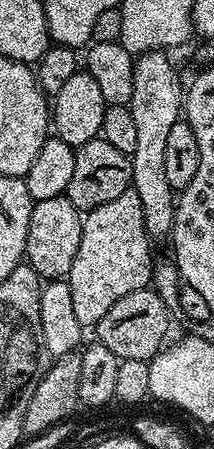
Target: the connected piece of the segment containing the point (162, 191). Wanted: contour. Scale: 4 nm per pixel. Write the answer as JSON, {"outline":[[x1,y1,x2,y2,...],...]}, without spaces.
{"outline":[[154,51,140,54,133,63,133,94,129,108,135,119,135,147,132,189,143,203,143,223,150,238,168,238,173,231,173,216,177,210,175,190,167,183,167,135,171,127,183,117,183,81,175,66,169,62,170,54]]}

